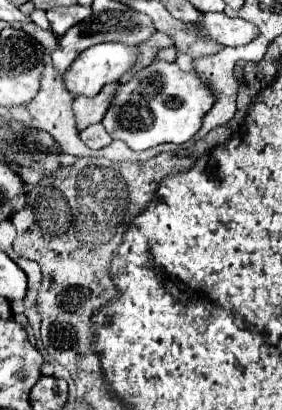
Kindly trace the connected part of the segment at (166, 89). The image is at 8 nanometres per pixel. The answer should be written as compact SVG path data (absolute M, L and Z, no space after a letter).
M155 62L139 70L127 84L117 88L101 124L113 140L123 140L133 150L147 150L165 142L183 144L201 128L201 118L213 106L213 94L201 84L195 70L183 72L177 64Z

